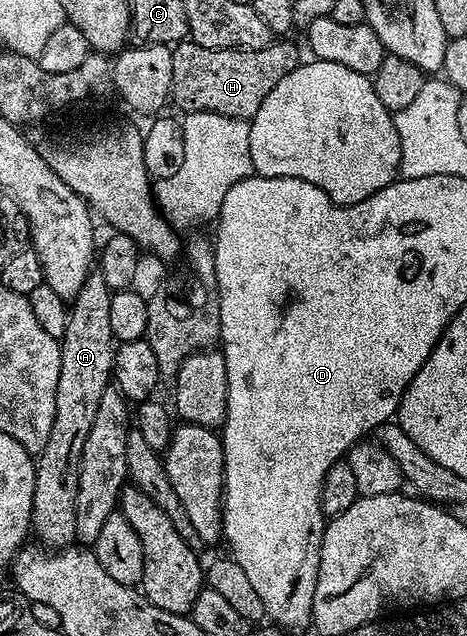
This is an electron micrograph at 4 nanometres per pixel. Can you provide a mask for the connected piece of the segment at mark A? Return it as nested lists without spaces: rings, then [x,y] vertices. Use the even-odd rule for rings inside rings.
[[[99,271],[89,273],[86,283],[82,283],[82,291],[78,291],[70,303],[66,331],[59,338],[62,367],[58,371],[58,395],[54,399],[54,427],[50,427],[50,439],[46,439],[46,447],[42,447],[35,458],[32,504],[31,532],[35,540],[48,551],[69,548],[76,541],[74,510],[78,504],[78,471],[82,463],[82,447],[86,443],[86,435],[90,435],[90,426],[94,424],[94,414],[98,412],[102,391],[106,391],[112,381],[112,360],[116,354],[116,345],[110,331],[110,299],[113,292],[110,287],[106,287],[106,279],[102,279]]]

